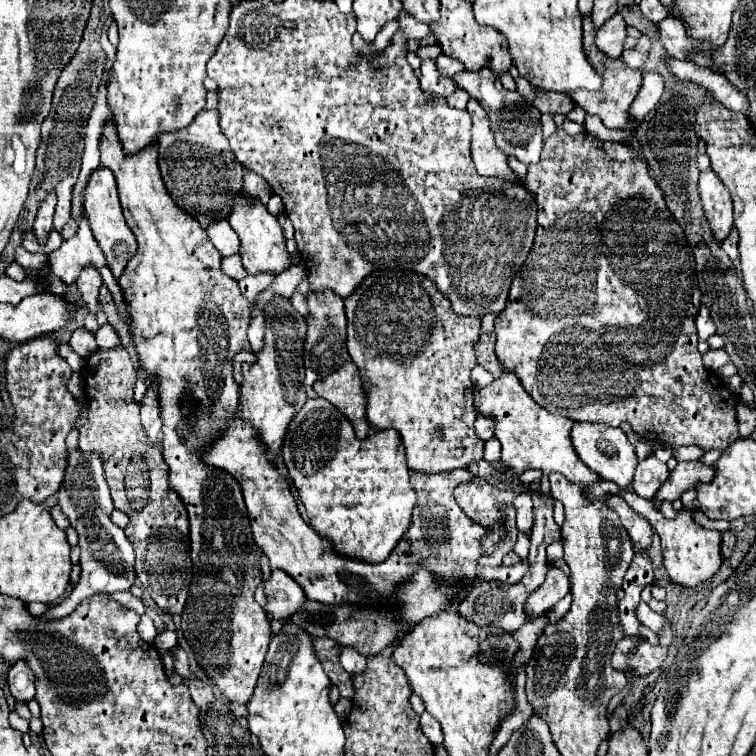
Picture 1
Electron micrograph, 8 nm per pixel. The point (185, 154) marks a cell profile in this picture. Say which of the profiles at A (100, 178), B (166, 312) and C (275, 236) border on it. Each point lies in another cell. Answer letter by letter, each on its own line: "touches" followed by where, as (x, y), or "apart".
A: apart
B: touches (171, 196)
C: touches (232, 204)

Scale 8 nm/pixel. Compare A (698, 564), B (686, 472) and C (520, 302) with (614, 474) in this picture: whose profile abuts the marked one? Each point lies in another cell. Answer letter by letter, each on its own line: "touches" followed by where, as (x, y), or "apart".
A: touches (615, 484)
B: apart
C: touches (597, 422)

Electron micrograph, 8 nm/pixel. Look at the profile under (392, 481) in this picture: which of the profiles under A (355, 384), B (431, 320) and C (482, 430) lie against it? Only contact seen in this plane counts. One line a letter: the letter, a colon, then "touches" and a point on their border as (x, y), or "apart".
A: touches (346, 416)
B: touches (401, 441)
C: apart

